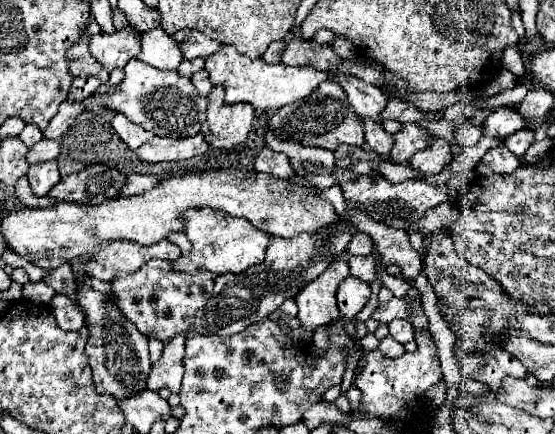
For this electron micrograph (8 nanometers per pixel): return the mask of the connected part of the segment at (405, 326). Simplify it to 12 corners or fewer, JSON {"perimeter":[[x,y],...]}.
{"perimeter":[[409,320],[389,322],[389,336],[401,344],[413,340]]}

